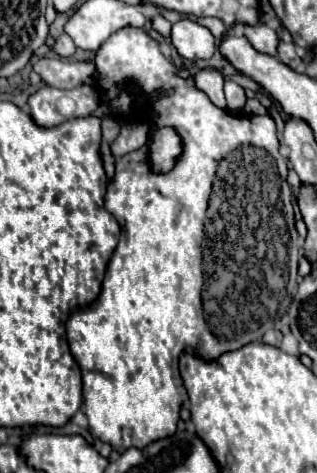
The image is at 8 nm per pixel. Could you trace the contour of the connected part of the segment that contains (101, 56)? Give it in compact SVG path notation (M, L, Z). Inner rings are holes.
M123 28L123 30L119 30L117 34L113 34L113 36L97 50L95 66L97 66L97 70L99 70L99 74L101 74L101 78L99 78L99 82L97 82L97 90L99 90L103 102L107 102L115 114L123 114L123 116L129 116L129 114L133 114L133 116L143 116L145 108L149 108L149 106L135 104L135 96L129 92L129 84L127 84L127 82L135 82L145 94L149 94L149 92L153 92L153 90L157 90L157 88L171 88L173 94L167 94L167 96L161 96L161 98L149 100L149 102L151 102L153 110L159 114L155 126L173 126L173 128L179 132L181 140L183 140L183 156L181 156L181 160L177 162L177 166L175 166L169 174L165 174L165 176L157 176L157 174L151 174L151 172L149 172L149 166L147 166L147 162L145 162L145 148L139 148L139 150L135 150L135 152L131 152L131 154L125 154L125 156L121 156L121 158L117 160L115 178L113 178L111 186L107 186L107 196L105 196L105 198L107 198L107 210L117 218L119 226L123 228L123 230L121 230L121 236L119 236L119 244L117 244L115 254L113 254L113 258L111 258L111 262L109 262L109 266L107 266L105 280L103 280L103 290L101 290L101 294L99 294L99 298L97 298L97 304L91 304L89 308L83 308L83 310L73 312L73 314L69 316L69 320L67 320L67 340L69 340L69 348L71 348L73 358L77 360L79 368L81 368L81 376L83 376L83 406L81 406L81 410L85 410L85 414L87 414L89 432L93 434L93 438L111 444L111 448L113 448L115 452L123 454L127 448L145 448L147 444L151 444L151 442L155 442L155 440L161 440L163 436L173 436L173 434L175 434L177 422L179 422L181 404L187 400L187 390L185 390L183 380L181 380L181 374L179 374L179 356L181 356L183 352L189 352L189 354L193 354L193 356L201 358L201 360L213 362L213 360L217 360L217 358L219 358L221 354L225 354L225 352L233 352L233 350L239 350L239 348L243 348L243 346L247 346L247 344L253 344L253 342L261 340L261 336L263 336L267 330L275 328L275 322L281 318L281 314L283 314L285 308L289 306L291 296L293 296L293 292L295 292L295 288L297 288L297 260L299 260L299 246L297 246L297 242L299 242L299 236L297 236L297 230L295 230L295 220L293 220L293 216L291 216L291 204L289 204L287 198L285 198L287 162L285 162L285 158L279 154L279 140L277 140L277 134L275 134L275 122L273 122L273 118L271 118L269 114L267 114L267 116L253 116L253 114L235 116L235 114L225 112L223 108L217 108L217 106L207 98L205 92L201 92L201 90L197 90L197 88L193 86L193 80L191 80L191 78L189 78L189 80L181 80L181 78L175 76L177 66L173 66L173 64L161 54L159 44L157 44L143 28ZM241 144L253 144L253 146L257 146L257 148L263 148L263 150L267 150L267 152L275 158L275 162L277 162L277 166L279 166L279 168L277 168L277 170L279 170L277 174L279 174L279 178L281 178L281 188L279 188L277 192L281 192L281 194L277 194L277 198L273 200L273 220L275 220L275 216L279 216L279 218L283 218L283 220L279 220L281 224L271 224L271 236L277 240L277 242L271 242L271 256L249 256L249 260L247 260L245 256L243 256L243 258L241 258L241 256L233 256L233 290L221 292L221 294L225 294L225 300L217 300L217 298L215 298L215 300L205 300L205 302L203 302L203 296L201 296L201 290L203 290L203 254L201 254L203 218L205 218L205 212L207 212L207 202L209 202L209 194L211 194L211 186L213 186L213 178L215 178L215 170L217 170L219 160L225 158L231 150L235 150L235 148L241 146Z

